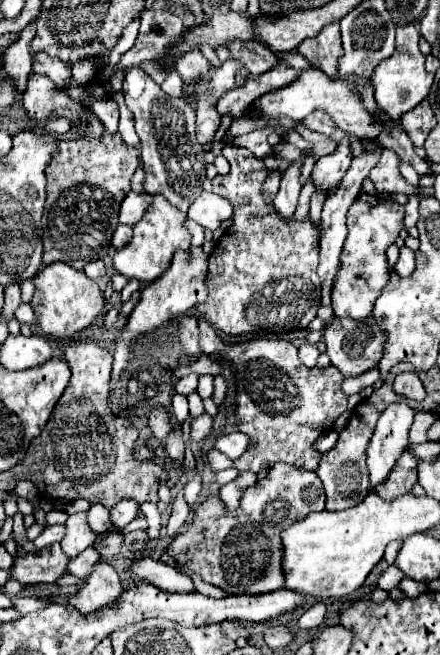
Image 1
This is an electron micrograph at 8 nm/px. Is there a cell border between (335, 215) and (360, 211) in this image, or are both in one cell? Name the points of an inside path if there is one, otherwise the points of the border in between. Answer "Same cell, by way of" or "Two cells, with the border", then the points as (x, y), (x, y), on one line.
Two cells, with the border (331, 295), (335, 276), (340, 268), (342, 249), (348, 234), (346, 215), (349, 208), (358, 199)

